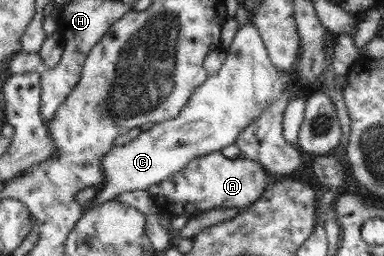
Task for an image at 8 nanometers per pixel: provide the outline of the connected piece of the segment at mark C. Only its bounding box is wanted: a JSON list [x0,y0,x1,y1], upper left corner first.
[93,19,292,205]

